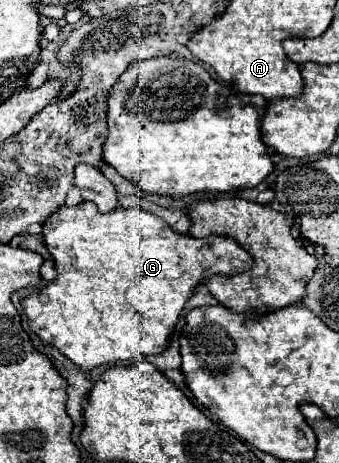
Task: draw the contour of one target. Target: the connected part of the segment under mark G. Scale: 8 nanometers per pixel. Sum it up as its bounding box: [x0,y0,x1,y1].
[22,201,252,371]

